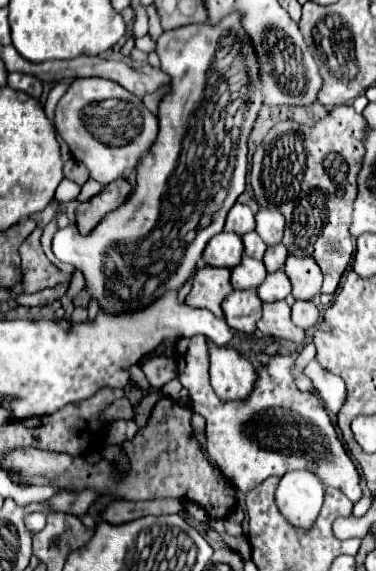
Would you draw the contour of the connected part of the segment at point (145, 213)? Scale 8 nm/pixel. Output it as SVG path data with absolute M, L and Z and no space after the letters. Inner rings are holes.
M189 24L185 28L167 30L157 40L157 54L161 58L161 70L171 76L171 94L167 94L159 104L159 134L145 158L137 166L137 188L121 208L109 212L105 220L89 234L81 236L75 224L59 228L53 236L53 254L65 262L73 264L85 274L87 288L93 298L99 300L99 306L105 312L127 312L143 308L157 300L163 292L171 288L181 288L191 272L195 270L197 260L201 258L207 242L223 232L225 216L237 198L245 190L247 174L247 148L245 134L237 140L231 140L229 154L211 154L211 148L205 140L189 140L189 120L195 106L201 102L207 82L207 70L213 62L213 56L219 48L219 40L227 34L225 24Z

